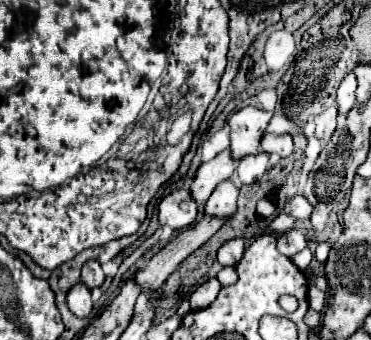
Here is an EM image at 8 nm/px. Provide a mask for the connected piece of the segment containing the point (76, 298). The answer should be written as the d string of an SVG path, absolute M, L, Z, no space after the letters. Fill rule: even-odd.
M76 284L68 292L68 308L78 318L90 316L90 312L92 312L92 300L90 300L90 290L84 284Z

